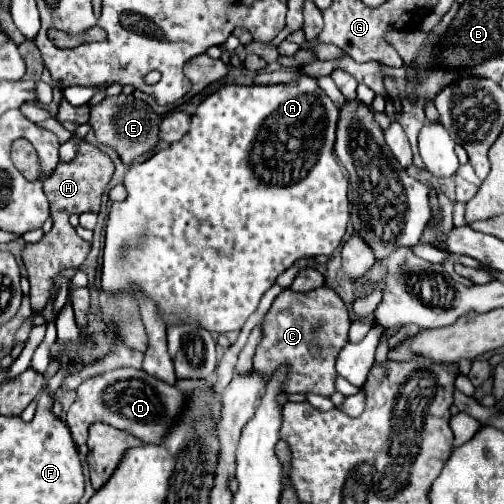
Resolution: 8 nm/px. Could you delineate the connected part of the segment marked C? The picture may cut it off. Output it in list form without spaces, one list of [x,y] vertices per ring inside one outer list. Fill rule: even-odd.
[[[328,285],[306,293],[282,289],[262,321],[262,341],[254,355],[254,369],[268,381],[272,371],[280,365],[288,365],[290,373],[284,383],[286,393],[316,393],[330,397],[336,393],[336,357],[348,343],[350,325],[352,321],[344,301]]]

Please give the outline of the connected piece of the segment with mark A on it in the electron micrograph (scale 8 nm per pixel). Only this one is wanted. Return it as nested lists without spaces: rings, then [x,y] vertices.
[[[300,77],[288,85],[226,85],[216,93],[208,95],[192,115],[190,131],[170,147],[158,151],[154,157],[140,165],[130,165],[124,175],[124,187],[128,197],[120,203],[112,203],[110,217],[106,225],[106,245],[104,245],[104,263],[102,263],[102,291],[110,297],[130,295],[136,299],[136,289],[142,291],[146,299],[152,299],[158,307],[158,315],[166,325],[186,323],[204,327],[216,333],[238,331],[246,319],[256,311],[260,297],[274,285],[276,277],[286,271],[296,259],[310,255],[330,255],[342,241],[346,225],[350,219],[350,207],[346,199],[348,177],[344,175],[336,155],[334,155],[334,131],[338,121],[338,109],[316,87],[316,79]]]

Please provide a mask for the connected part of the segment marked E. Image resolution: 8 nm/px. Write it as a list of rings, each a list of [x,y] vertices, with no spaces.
[[[114,95],[114,97],[106,97],[102,103],[92,107],[92,115],[90,115],[90,125],[92,131],[96,135],[96,139],[106,145],[112,147],[124,165],[130,165],[136,157],[152,151],[158,145],[158,135],[160,135],[160,121],[162,117],[152,111],[144,101],[136,101],[134,95]]]

